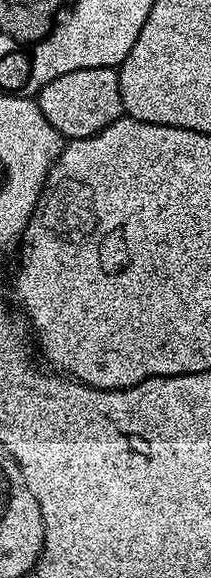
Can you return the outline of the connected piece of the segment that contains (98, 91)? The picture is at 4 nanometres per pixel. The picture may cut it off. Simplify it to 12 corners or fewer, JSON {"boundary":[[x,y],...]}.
{"boundary":[[114,67],[77,69],[39,90],[67,141],[125,115]]}

